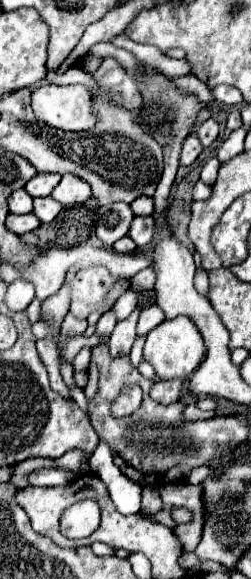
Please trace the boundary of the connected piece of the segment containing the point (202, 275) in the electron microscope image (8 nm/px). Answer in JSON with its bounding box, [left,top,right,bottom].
[194,269,209,296]

